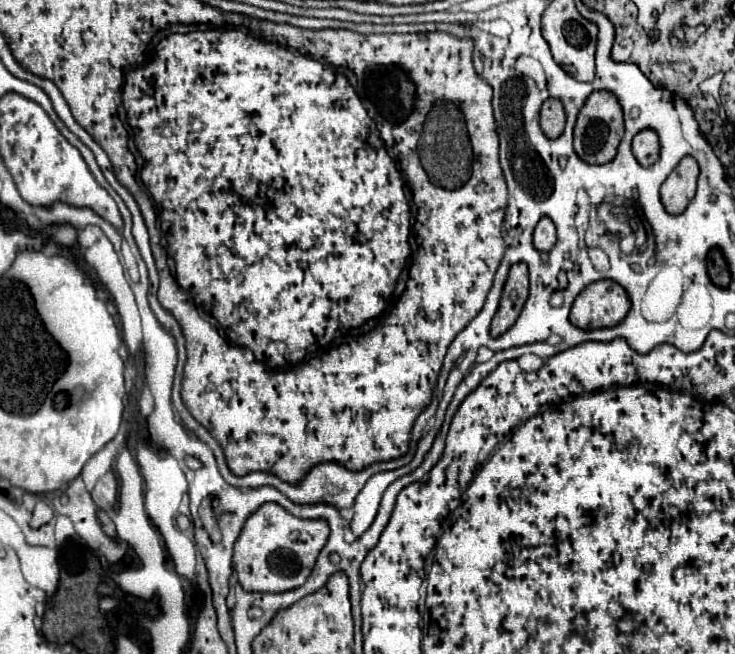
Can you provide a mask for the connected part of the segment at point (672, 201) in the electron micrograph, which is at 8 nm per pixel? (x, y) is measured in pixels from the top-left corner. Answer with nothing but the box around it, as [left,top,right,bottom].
[660,155,700,213]

